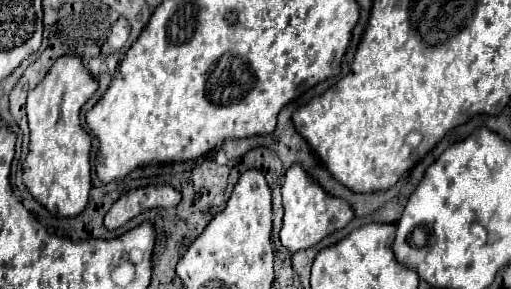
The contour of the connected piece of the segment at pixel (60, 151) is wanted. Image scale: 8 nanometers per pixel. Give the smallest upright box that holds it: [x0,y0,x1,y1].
[23,55,97,219]

